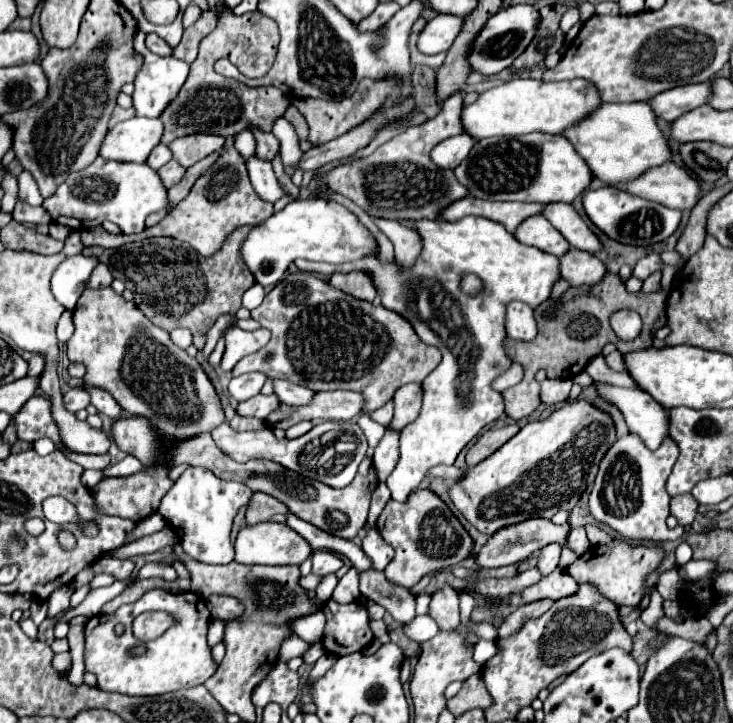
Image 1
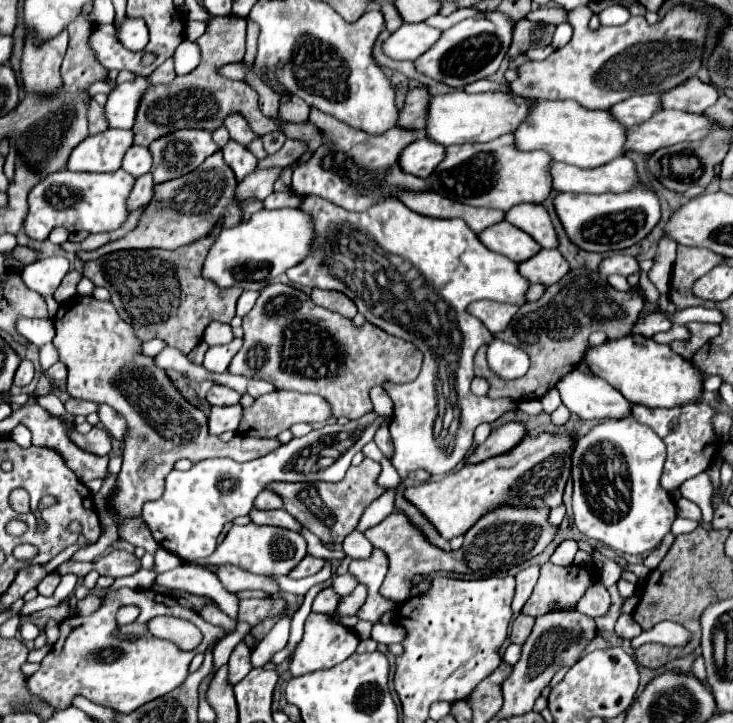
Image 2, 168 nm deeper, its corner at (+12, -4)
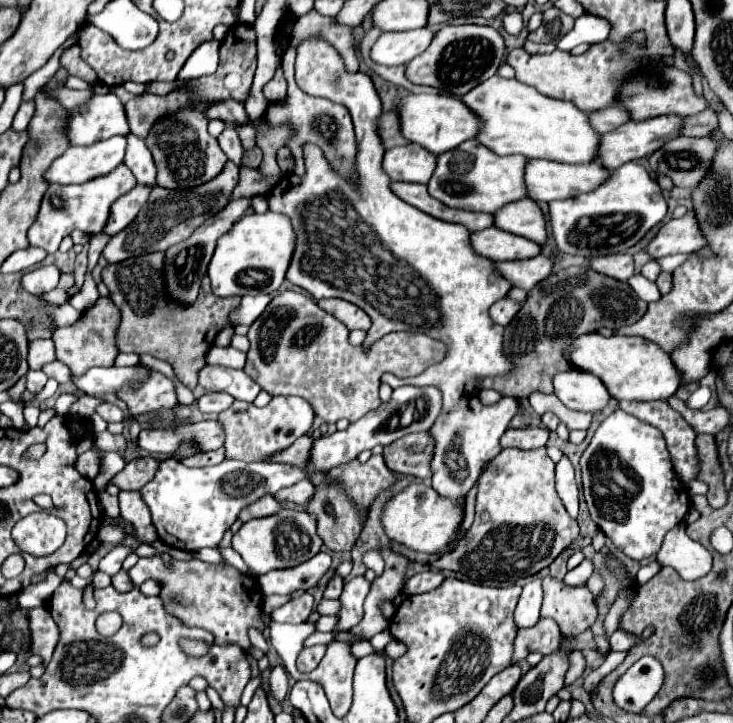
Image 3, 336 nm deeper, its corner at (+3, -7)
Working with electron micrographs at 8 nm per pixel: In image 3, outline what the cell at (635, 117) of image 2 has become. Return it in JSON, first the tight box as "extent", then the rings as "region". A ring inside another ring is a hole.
{"extent":[589,103,631,133],"region":[[[619,103],[613,105],[613,107],[607,107],[607,109],[591,113],[589,119],[591,119],[593,129],[599,131],[599,133],[609,133],[615,127],[621,127],[623,123],[631,121],[631,117],[627,115],[627,111],[623,111],[623,107]]]}

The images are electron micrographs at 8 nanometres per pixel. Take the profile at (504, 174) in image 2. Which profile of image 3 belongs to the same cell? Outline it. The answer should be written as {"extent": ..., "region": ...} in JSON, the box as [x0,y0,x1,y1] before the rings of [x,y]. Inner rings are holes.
{"extent":[429,139,529,213],"region":[[[471,139],[461,143],[461,147],[455,147],[453,151],[437,157],[437,169],[429,181],[429,193],[447,207],[495,213],[505,203],[529,197],[529,193],[525,191],[527,161],[529,159],[525,159],[523,155],[493,155],[489,147],[481,147],[481,143]]]}

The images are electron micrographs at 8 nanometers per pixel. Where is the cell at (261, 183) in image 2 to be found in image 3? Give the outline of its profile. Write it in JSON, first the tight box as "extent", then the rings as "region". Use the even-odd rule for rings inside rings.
{"extent":[165,199,251,303],"region":[[[233,199],[223,211],[219,211],[215,217],[207,219],[201,227],[197,227],[197,231],[183,243],[177,243],[173,247],[169,247],[165,251],[165,277],[167,277],[167,287],[169,287],[169,295],[173,299],[177,299],[179,303],[193,303],[197,293],[199,293],[199,285],[201,279],[207,271],[209,259],[215,251],[215,243],[221,235],[225,235],[225,231],[229,231],[229,227],[233,227],[233,223],[237,223],[237,219],[241,219],[245,215],[245,211],[251,207],[251,199]]]}

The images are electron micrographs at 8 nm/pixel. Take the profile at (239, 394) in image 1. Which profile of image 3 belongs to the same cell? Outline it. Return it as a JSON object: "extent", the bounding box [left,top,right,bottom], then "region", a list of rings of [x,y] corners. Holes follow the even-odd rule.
{"extent":[197,393,233,415],"region":[[[205,393],[197,405],[201,409],[201,413],[211,413],[211,415],[219,415],[221,411],[225,411],[229,405],[233,405],[233,397],[229,397],[227,393]]]}

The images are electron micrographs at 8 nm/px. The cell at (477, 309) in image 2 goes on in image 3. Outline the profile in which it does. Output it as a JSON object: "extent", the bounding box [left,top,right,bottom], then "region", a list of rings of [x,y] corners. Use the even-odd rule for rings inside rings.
{"extent":[489,297,521,327],"region":[[[509,297],[499,299],[497,303],[493,303],[493,307],[489,309],[489,317],[493,319],[493,323],[507,327],[511,323],[511,319],[517,315],[517,311],[521,309],[521,305]]]}

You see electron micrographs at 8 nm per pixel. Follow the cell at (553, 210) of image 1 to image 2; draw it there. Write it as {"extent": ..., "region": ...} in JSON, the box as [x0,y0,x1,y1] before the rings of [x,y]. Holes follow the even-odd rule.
{"extent":[504,204,558,248],"region":[[[516,204],[504,214],[504,220],[530,234],[542,248],[556,248],[558,244],[550,216],[542,204]]]}

